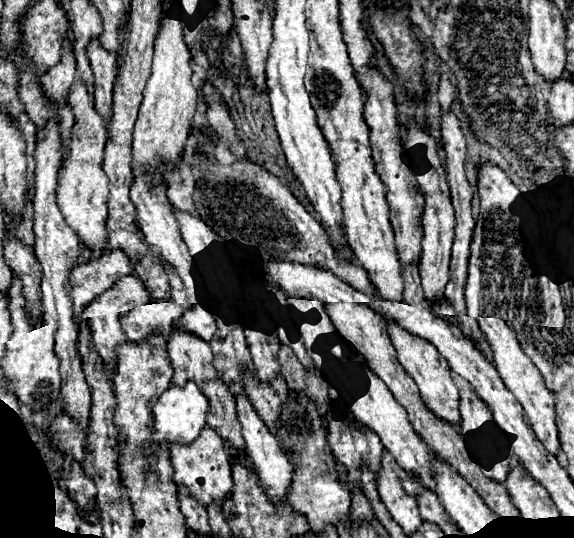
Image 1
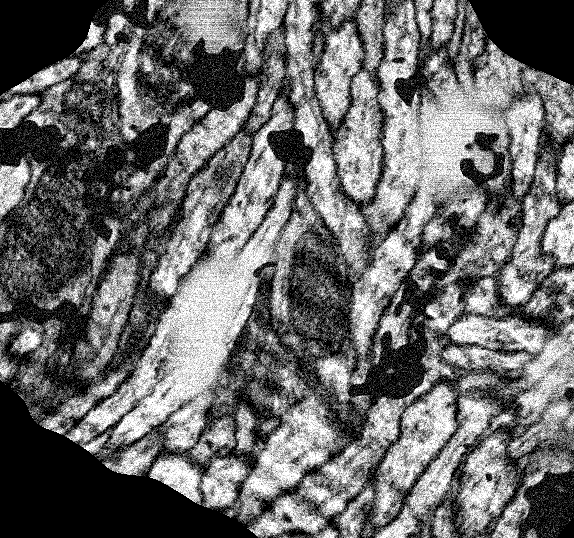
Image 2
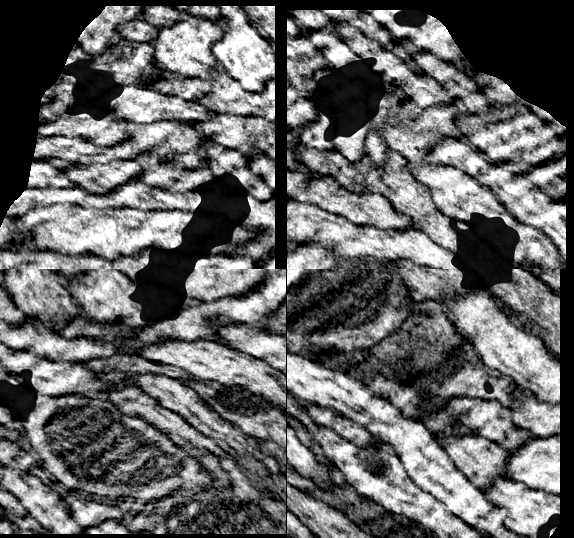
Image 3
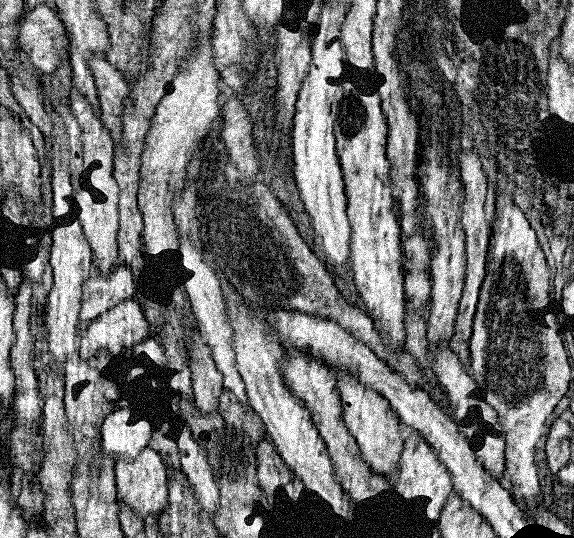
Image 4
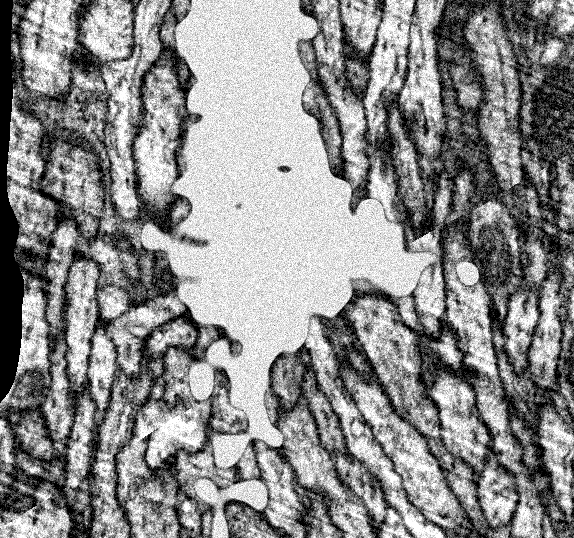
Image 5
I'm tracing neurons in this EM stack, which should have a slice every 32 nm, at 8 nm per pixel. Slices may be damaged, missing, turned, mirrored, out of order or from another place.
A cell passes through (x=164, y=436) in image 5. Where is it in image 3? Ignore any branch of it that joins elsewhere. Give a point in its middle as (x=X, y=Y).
(x=248, y=58)

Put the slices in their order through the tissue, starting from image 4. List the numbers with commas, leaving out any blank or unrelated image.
4, 1, 2, 3, 5

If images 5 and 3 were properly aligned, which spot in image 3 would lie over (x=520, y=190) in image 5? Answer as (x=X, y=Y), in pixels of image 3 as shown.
(x=279, y=459)

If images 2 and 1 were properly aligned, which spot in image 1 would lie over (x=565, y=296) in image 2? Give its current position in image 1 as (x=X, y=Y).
(x=142, y=378)

